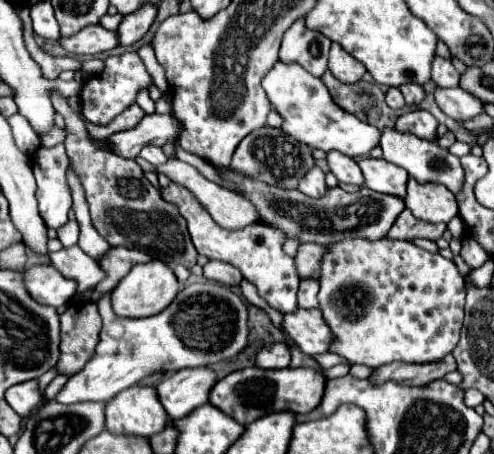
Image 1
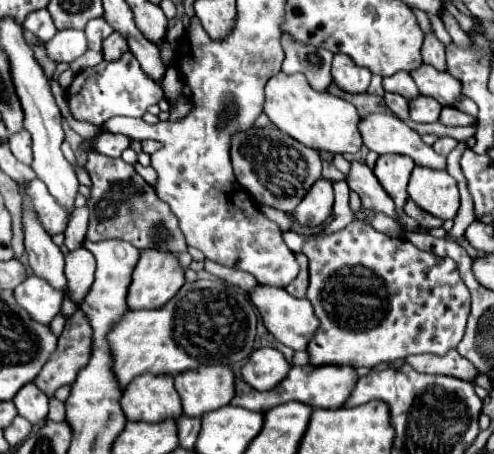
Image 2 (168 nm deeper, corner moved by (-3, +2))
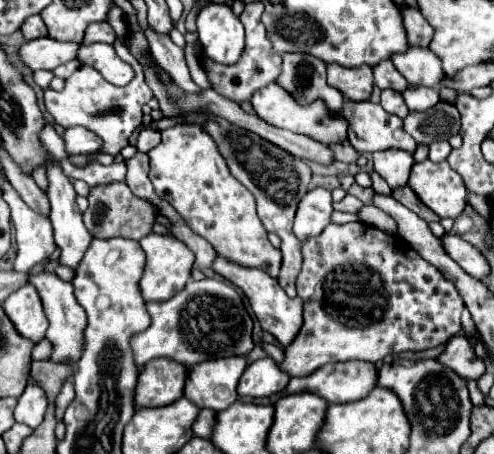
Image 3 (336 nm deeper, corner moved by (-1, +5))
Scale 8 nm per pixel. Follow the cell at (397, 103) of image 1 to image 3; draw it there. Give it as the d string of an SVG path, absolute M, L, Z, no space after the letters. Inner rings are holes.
M382 90L382 102L380 104L386 112L396 114L398 118L404 118L408 114L408 106L406 106L402 94L396 90Z

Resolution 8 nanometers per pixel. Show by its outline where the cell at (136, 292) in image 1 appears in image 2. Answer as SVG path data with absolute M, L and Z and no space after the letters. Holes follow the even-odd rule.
M150 249L140 255L128 287L128 309L158 309L184 285L184 269L168 251Z

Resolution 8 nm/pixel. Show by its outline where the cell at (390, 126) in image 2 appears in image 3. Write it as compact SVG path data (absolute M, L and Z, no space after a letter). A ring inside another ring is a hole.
M346 100L340 114L348 122L348 142L360 154L388 148L400 148L408 152L416 150L416 142L404 132L402 120L398 116L388 114L380 104Z

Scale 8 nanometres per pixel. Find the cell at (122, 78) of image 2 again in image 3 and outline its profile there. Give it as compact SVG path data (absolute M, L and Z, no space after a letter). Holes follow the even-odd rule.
M116 40L114 42L116 46L116 54L126 60L128 64L132 64L136 76L134 80L124 86L124 88L118 88L114 84L108 84L100 72L96 72L94 68L88 68L88 66L80 66L68 80L66 80L66 86L64 90L60 92L54 92L54 90L46 90L44 92L44 106L46 106L46 112L54 118L54 122L62 128L68 128L68 126L84 126L88 128L90 132L94 132L98 138L102 138L102 150L104 154L110 154L110 156L118 156L120 150L124 146L128 146L128 138L130 134L142 124L142 106L152 98L152 92L144 80L144 74L142 74L142 68L138 64L138 60L128 52L128 48L124 46L124 42Z

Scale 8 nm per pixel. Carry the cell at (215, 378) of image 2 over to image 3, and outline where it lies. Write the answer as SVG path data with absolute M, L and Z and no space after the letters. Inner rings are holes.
M228 356L194 364L188 372L184 396L200 404L200 408L220 412L238 400L236 386L246 366L246 356Z

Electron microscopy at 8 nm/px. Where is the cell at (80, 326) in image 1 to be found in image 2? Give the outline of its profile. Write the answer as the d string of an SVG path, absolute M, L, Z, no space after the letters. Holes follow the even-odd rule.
M78 309L64 325L64 331L58 339L58 349L48 359L48 363L38 373L38 379L34 383L52 397L54 391L62 385L74 383L80 369L86 367L86 363L92 357L92 327L88 323L88 317L82 309Z

